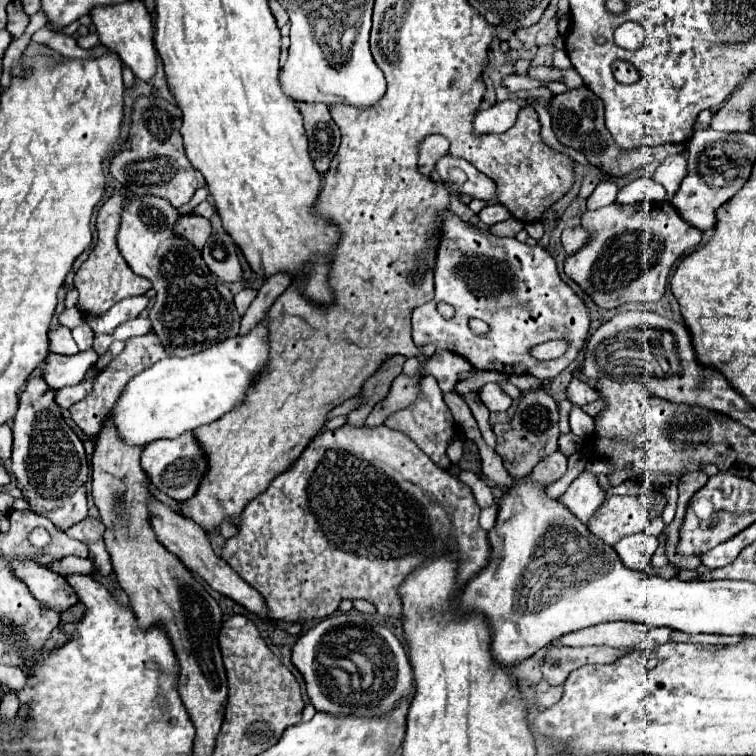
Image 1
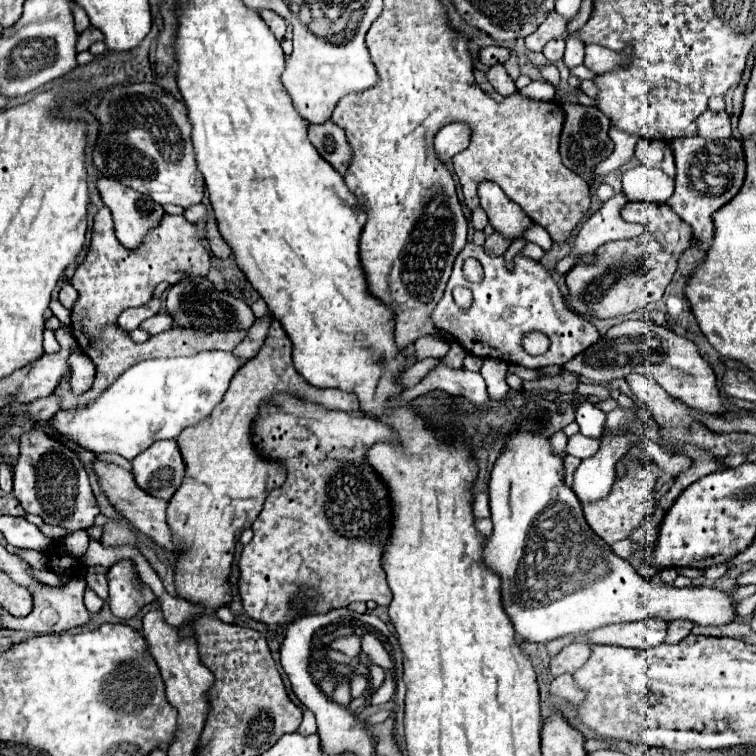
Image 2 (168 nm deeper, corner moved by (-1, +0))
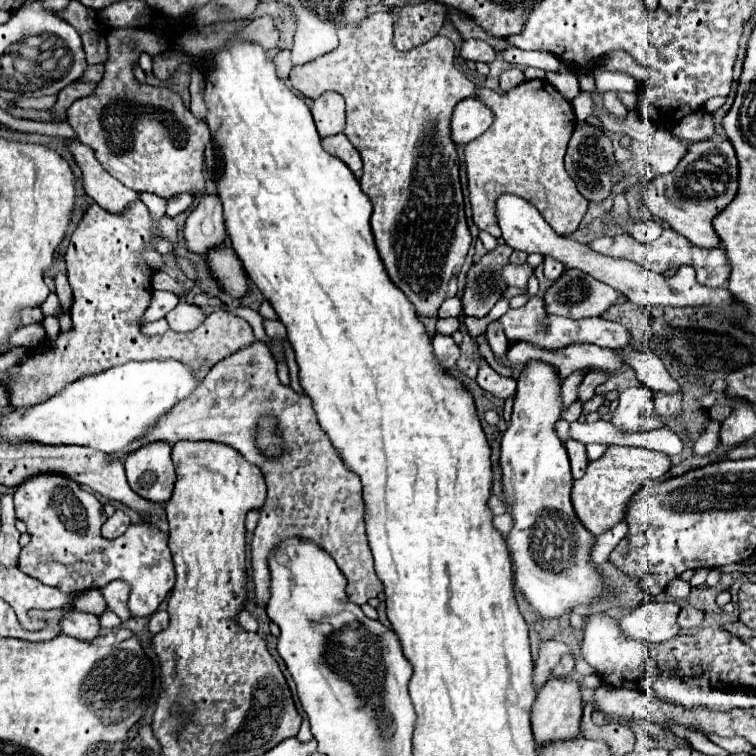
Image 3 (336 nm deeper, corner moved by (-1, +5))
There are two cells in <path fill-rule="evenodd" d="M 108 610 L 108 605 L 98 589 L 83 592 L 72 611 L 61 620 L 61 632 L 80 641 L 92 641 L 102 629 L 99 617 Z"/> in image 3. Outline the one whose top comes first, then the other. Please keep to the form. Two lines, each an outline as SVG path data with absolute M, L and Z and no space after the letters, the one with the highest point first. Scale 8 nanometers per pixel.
M89 589L83 592L76 603L73 604L75 610L82 613L91 613L96 617L101 617L105 611L108 610L108 605L98 589Z
M72 609L61 620L61 632L80 641L92 641L100 635L102 629L99 618L91 613L82 613Z

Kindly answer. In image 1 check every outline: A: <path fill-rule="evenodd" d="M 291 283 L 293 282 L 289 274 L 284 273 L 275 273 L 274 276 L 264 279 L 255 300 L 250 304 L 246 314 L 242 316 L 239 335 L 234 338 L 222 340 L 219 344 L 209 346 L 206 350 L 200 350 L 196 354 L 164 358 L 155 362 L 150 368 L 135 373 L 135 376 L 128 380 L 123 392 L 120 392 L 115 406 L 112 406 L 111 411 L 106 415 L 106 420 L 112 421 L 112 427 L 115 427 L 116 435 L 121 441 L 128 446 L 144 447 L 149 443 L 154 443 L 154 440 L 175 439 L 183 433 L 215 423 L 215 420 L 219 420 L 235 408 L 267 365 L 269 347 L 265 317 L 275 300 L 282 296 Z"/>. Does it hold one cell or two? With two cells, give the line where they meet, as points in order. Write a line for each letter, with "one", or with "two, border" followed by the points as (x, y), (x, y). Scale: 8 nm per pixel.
A: two, border (264, 320), (257, 323), (244, 335), (237, 335)

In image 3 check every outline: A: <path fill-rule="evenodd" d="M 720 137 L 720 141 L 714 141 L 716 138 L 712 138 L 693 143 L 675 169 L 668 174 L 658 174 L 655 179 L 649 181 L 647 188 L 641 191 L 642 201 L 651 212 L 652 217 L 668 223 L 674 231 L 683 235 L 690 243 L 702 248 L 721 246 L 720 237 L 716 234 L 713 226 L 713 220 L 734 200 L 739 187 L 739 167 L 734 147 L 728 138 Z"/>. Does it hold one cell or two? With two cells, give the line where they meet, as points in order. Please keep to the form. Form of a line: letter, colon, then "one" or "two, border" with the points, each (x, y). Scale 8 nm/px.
A: one

